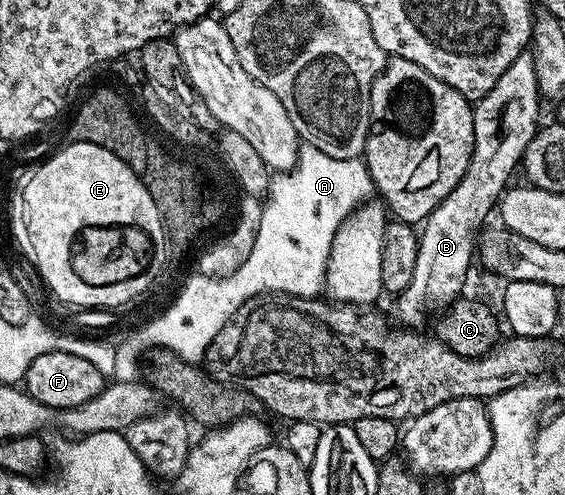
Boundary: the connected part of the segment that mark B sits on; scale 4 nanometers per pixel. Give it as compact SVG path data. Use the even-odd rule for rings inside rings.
M525 53L518 55L514 61L510 61L510 69L506 69L506 73L502 73L498 77L498 81L494 81L494 89L490 89L490 93L486 93L480 99L475 100L472 116L474 117L474 149L470 153L470 165L466 165L466 173L462 173L462 181L458 181L458 185L451 191L448 196L439 203L434 209L434 213L430 213L427 219L424 220L422 226L418 231L418 238L420 244L418 245L418 262L414 264L414 277L410 277L410 285L405 291L399 292L395 296L396 299L396 319L397 324L403 325L408 329L420 329L424 322L427 321L428 315L435 316L441 309L450 306L455 299L461 298L462 292L460 291L464 287L464 282L468 279L468 270L471 269L472 263L474 267L474 252L478 247L478 236L482 228L489 222L488 214L497 210L500 198L504 196L505 191L508 190L510 184L513 182L512 170L521 166L526 149L530 145L532 138L536 136L538 128L541 126L542 120L540 120L540 103L542 104L542 96L538 89L538 77L536 76L536 70L534 69L534 59L531 54Z

